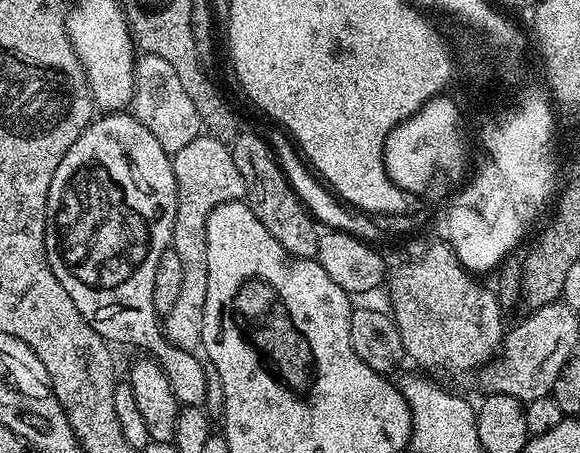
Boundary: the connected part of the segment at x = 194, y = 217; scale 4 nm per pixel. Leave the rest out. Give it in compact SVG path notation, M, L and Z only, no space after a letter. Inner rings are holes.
M205 132L180 148L172 161L178 189L172 249L180 256L180 264L184 264L184 288L180 288L176 304L164 316L164 333L171 346L197 351L202 345L204 300L208 300L208 218L222 204L243 201L246 185L236 168L233 149Z

